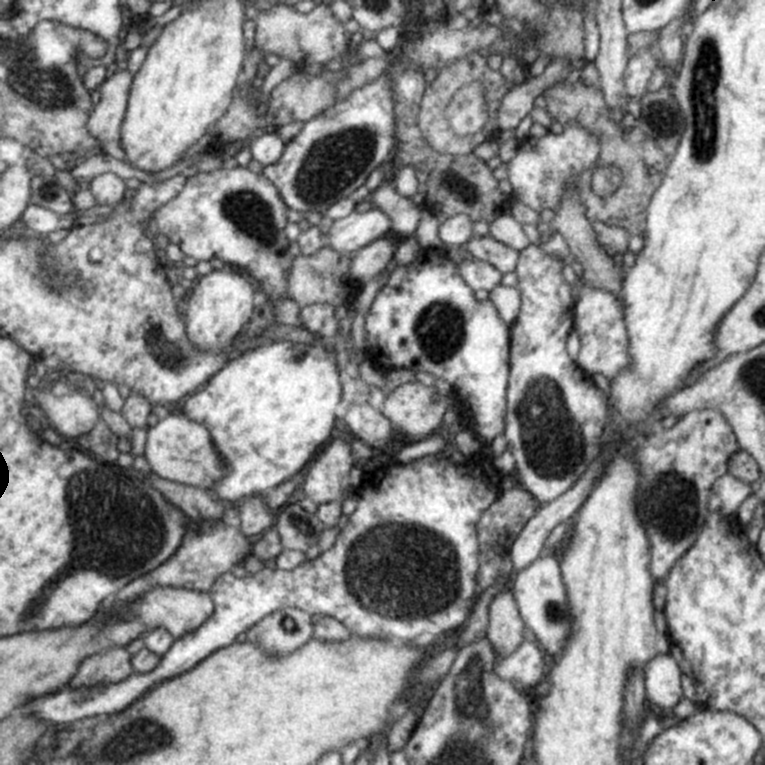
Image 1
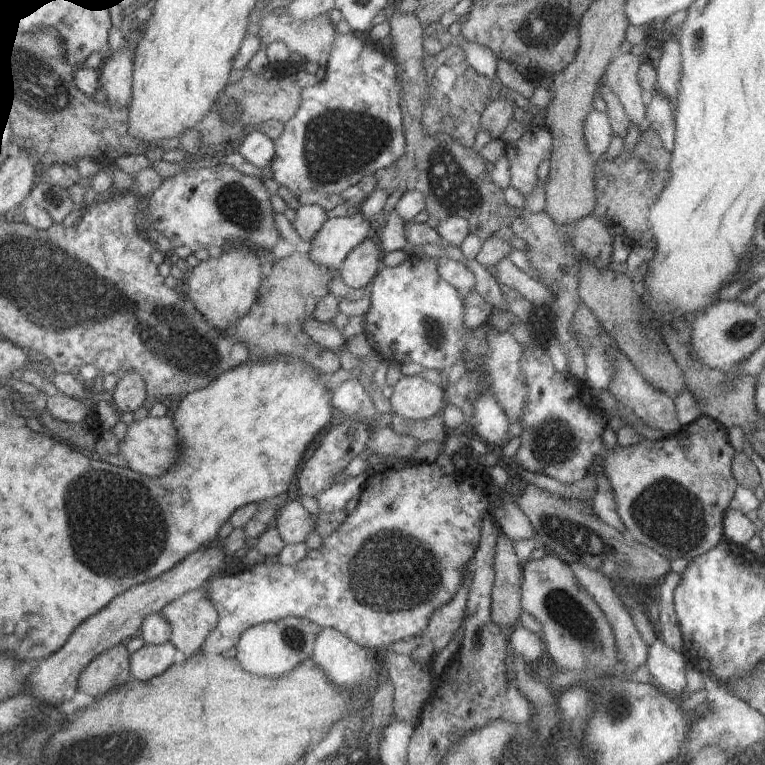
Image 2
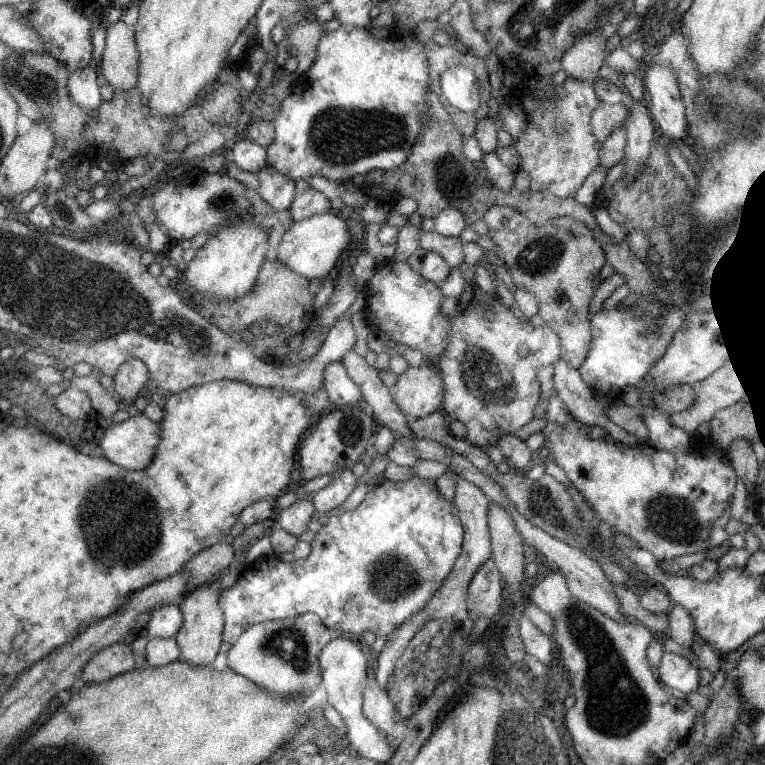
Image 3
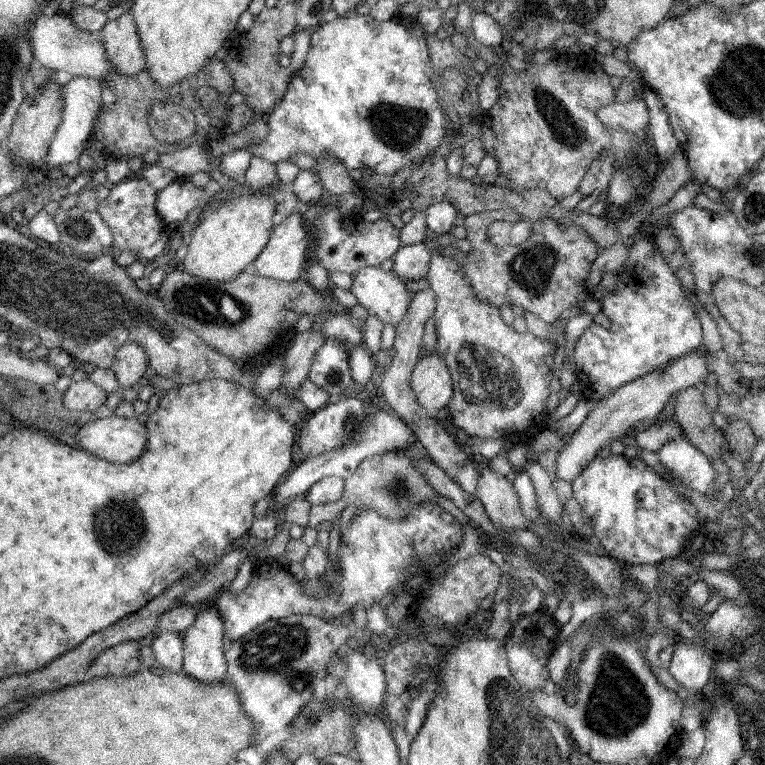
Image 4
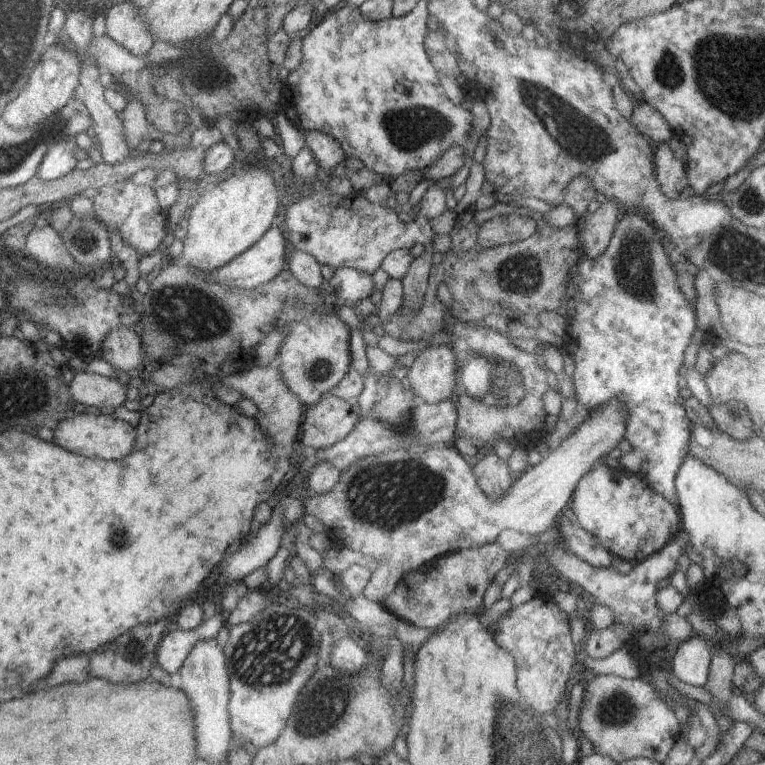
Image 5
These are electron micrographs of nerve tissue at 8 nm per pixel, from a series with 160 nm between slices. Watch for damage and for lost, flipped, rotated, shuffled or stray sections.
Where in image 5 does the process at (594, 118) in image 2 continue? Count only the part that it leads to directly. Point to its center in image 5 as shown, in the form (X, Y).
(648, 121)

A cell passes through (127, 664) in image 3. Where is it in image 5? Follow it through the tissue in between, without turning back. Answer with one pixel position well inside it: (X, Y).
(128, 660)

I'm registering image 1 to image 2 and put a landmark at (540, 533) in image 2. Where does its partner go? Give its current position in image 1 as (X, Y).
(542, 541)

